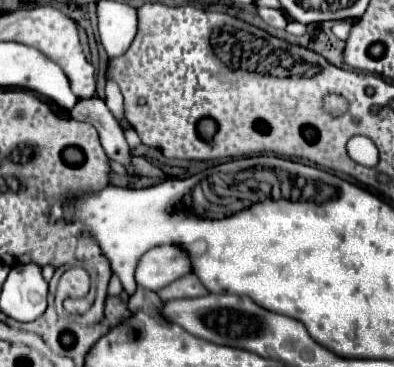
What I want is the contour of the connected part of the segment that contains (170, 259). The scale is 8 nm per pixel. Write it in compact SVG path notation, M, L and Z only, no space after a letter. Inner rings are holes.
M158 246L148 250L136 266L136 282L146 290L160 290L190 272L186 252L176 246Z

